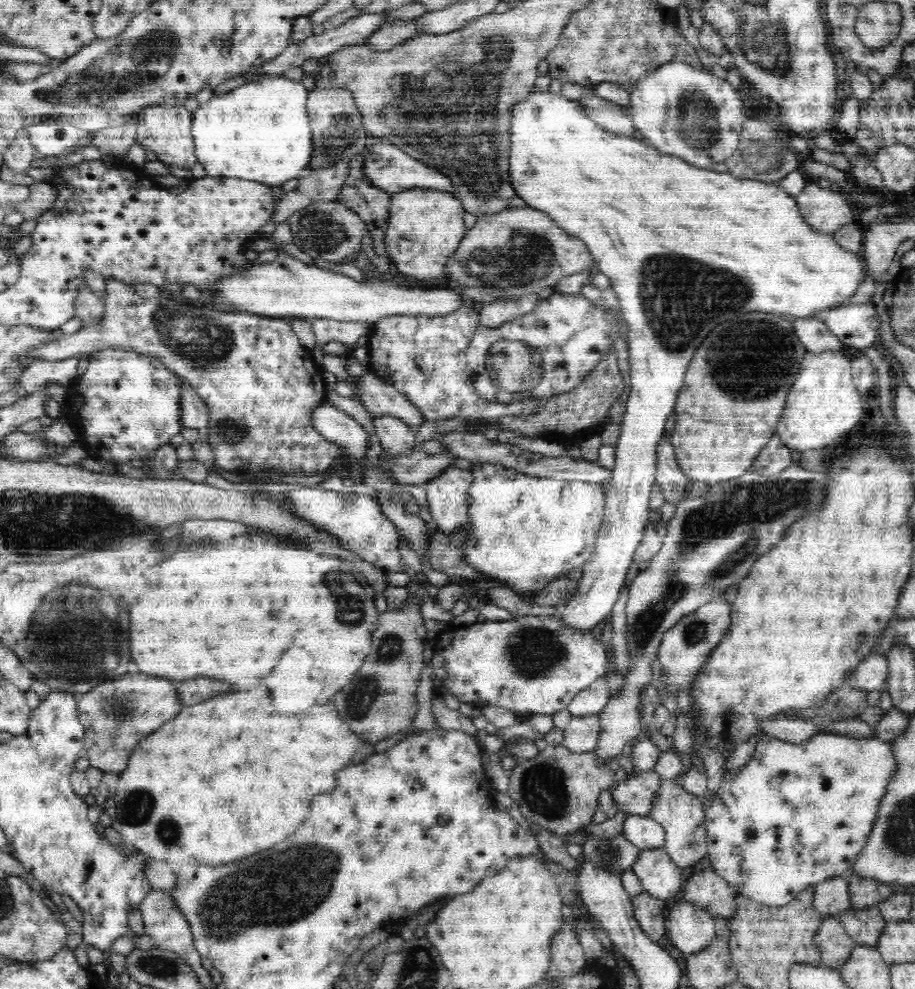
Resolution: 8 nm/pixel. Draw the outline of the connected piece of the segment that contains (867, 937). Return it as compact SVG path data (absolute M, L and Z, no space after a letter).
M877 906L862 910L852 908L837 917L843 922L846 933L858 945L870 947L877 946L878 939L884 933L884 927L887 923Z

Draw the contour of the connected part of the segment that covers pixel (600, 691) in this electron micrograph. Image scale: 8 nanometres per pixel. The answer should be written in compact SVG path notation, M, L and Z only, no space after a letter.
M600 677L572 698L572 702L567 706L567 711L573 717L598 715L600 710L603 710L608 704L608 700L610 700L608 680Z

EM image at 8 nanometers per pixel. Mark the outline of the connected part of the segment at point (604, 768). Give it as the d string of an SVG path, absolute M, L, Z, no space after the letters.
M548 745L535 757L522 760L509 774L509 796L519 806L519 810L526 820L534 827L542 827L559 837L578 832L592 823L592 816L598 810L600 794L614 785L614 770L608 767L594 751L575 753L563 745Z

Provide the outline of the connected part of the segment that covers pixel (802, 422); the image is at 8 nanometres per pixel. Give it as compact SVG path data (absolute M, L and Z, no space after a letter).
M841 351L810 352L801 360L800 372L796 375L796 382L788 392L784 412L776 426L776 432L788 448L807 451L812 449L823 449L824 446L834 446L832 442L838 440L842 434L852 430L860 418L863 417L862 393L860 393L853 379L850 353Z

